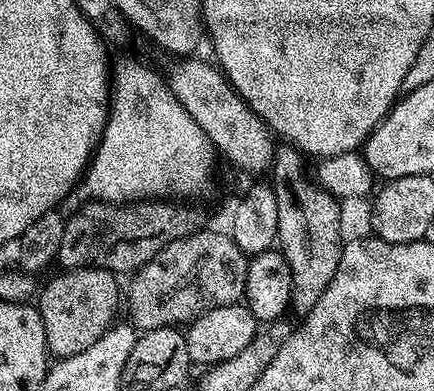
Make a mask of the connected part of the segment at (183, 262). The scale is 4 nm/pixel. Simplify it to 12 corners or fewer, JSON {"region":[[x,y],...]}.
{"region":[[206,230],[132,273],[134,328],[185,326],[245,295],[250,257]]}

